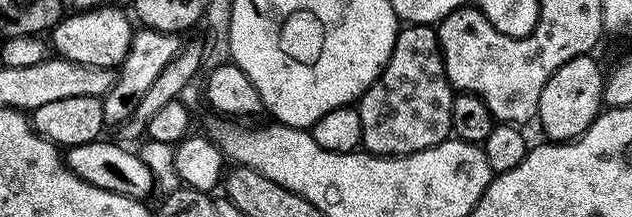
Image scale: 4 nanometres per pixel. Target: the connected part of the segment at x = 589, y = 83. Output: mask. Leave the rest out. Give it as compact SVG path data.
M586 55L571 59L563 63L563 67L559 67L551 79L547 79L543 95L539 95L536 120L541 121L541 129L549 136L546 138L550 142L574 141L583 131L587 131L587 127L591 127L598 113L602 112L606 74L601 73L595 58Z

